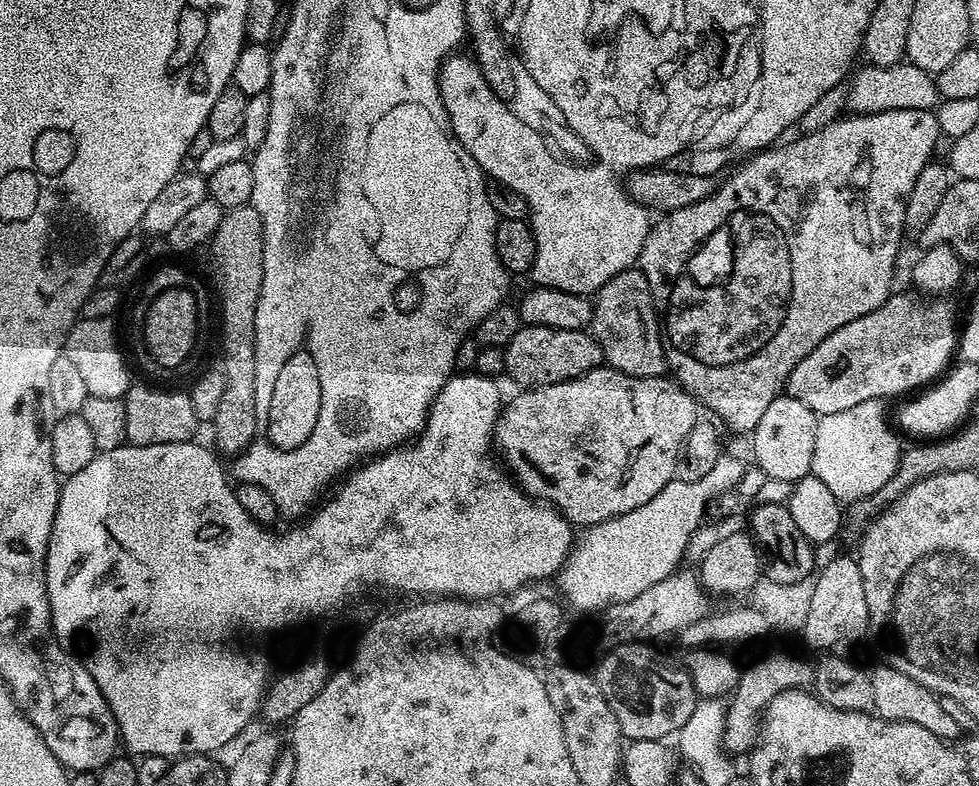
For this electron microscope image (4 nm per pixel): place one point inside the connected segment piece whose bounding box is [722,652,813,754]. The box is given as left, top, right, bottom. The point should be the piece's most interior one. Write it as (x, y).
(772, 675)

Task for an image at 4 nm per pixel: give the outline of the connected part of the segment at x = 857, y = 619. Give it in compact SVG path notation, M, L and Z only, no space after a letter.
M836 556L822 568L814 576L809 616L802 627L802 633L805 642L812 648L844 650L840 648L848 648L851 644L858 643L870 632L866 590L862 590L862 570L859 563L848 556Z

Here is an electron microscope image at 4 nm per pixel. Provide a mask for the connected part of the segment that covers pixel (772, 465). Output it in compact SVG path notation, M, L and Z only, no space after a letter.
M787 394L774 398L750 434L752 456L756 459L757 466L764 471L763 475L770 479L782 479L790 485L809 475L814 462L817 429L818 417L814 410L810 410L810 406Z

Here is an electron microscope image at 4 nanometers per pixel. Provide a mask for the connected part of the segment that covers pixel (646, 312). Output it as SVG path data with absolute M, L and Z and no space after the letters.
M633 266L622 274L614 274L614 278L595 293L590 334L598 342L604 364L609 368L638 378L654 378L668 372L664 337L660 335L660 318L652 301L650 282L646 282L639 267Z

